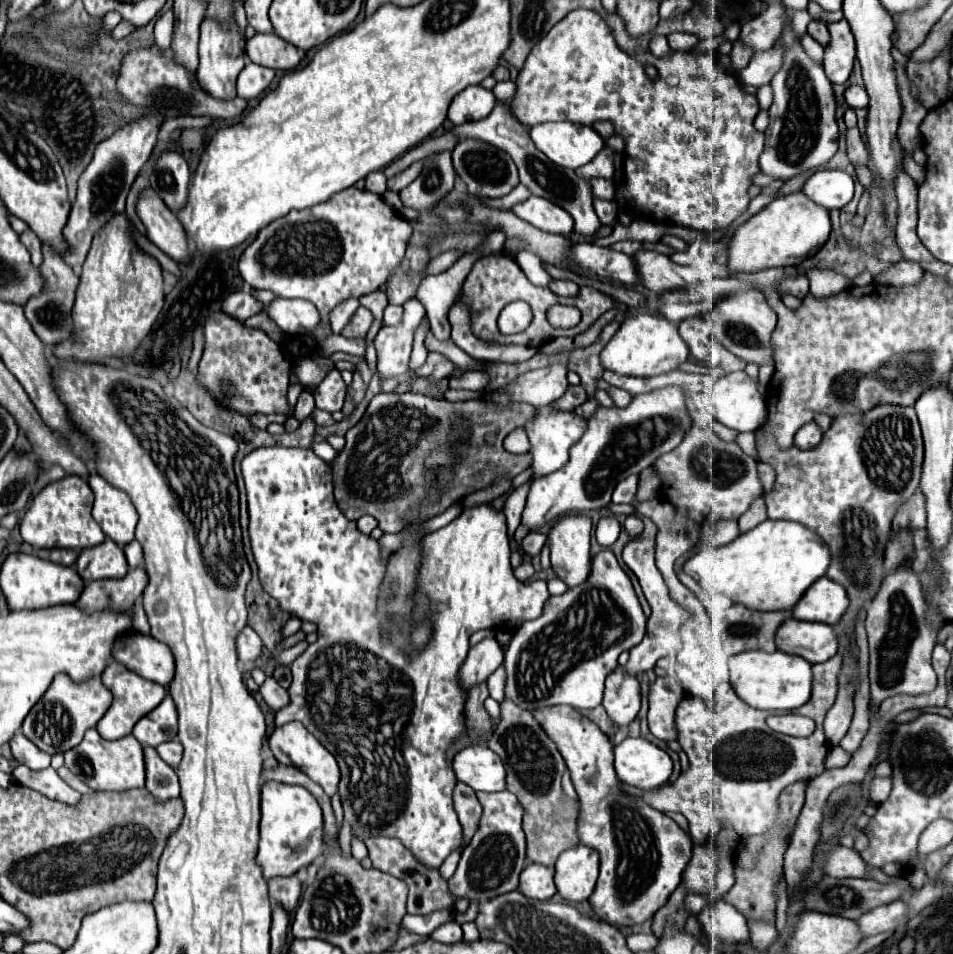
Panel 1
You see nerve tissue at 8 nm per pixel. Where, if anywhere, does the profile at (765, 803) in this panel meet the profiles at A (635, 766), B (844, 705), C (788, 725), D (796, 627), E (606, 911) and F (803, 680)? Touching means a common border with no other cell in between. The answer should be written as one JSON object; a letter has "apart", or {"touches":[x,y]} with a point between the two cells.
{"A":{"touches":[655,787]},"B":{"touches":[828,710]},"C":{"touches":[793,735]},"D":{"touches":[826,660]},"E":{"touches":[650,806]},"F":{"touches":[811,688]}}

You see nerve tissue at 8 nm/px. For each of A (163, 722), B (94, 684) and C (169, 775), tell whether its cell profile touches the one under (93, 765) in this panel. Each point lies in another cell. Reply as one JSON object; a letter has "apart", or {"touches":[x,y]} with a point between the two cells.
{"A":{"touches":[137,740]},"B":{"touches":[81,741]},"C":{"touches":[144,766]}}

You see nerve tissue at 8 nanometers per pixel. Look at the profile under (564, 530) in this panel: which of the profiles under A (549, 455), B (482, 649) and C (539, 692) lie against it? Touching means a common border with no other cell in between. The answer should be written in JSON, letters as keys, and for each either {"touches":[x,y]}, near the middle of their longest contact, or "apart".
{"A":"apart","B":"apart","C":{"touches":[586,576]}}

